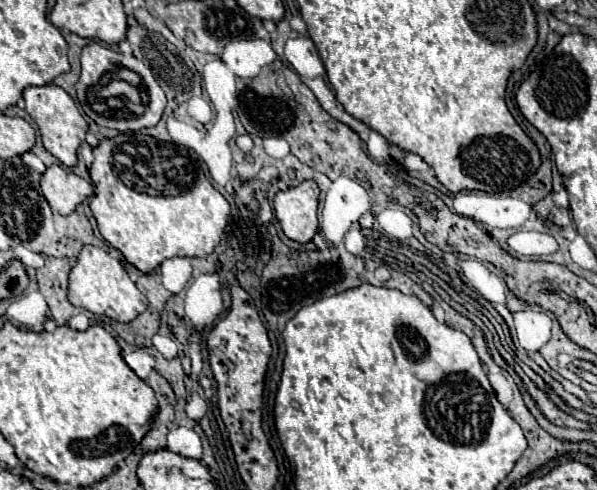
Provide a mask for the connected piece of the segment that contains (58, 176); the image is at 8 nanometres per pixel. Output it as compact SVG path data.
M53 165L41 177L41 191L53 211L59 215L69 215L77 205L93 195L93 185L69 169Z

